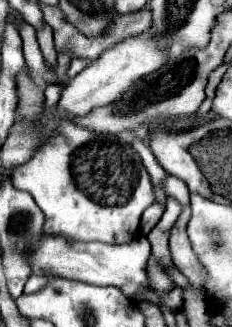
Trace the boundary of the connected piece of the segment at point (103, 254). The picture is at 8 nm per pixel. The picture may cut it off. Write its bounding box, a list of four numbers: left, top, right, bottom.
[30,236,154,302]

